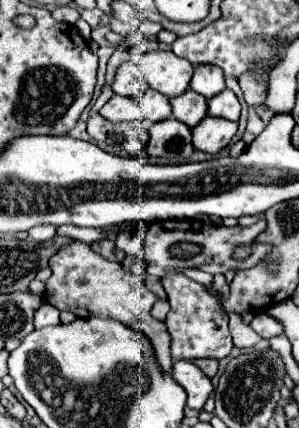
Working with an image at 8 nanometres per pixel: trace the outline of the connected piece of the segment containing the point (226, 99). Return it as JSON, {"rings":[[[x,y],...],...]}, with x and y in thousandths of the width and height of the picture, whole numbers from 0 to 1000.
{"rings":[[[746,208],[732,222],[699,231],[692,245],[699,245],[692,264],[706,273],[746,273],[766,283],[799,283],[806,245],[799,245],[799,231],[786,227],[786,217],[773,208]]]}

